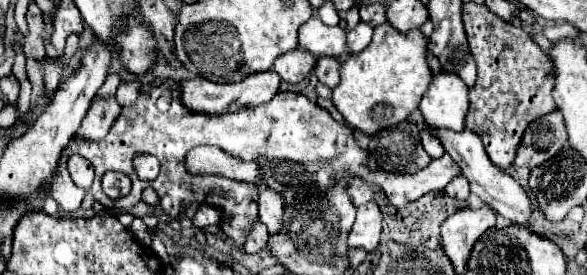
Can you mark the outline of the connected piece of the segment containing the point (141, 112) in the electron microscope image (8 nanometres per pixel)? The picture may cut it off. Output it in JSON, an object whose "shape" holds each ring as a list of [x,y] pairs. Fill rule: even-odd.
{"shape":[[[172,81],[154,87],[150,91],[150,99],[138,97],[138,101],[130,107],[124,107],[120,117],[116,119],[114,127],[110,129],[110,135],[102,139],[102,143],[82,143],[82,141],[72,141],[62,157],[62,163],[66,165],[68,157],[72,153],[78,153],[86,157],[96,171],[96,179],[92,185],[92,195],[106,205],[106,195],[100,187],[100,179],[104,171],[122,171],[132,179],[132,191],[126,197],[120,197],[116,201],[110,201],[112,207],[130,211],[138,201],[140,195],[146,187],[156,189],[162,211],[176,219],[180,215],[182,207],[188,207],[192,203],[208,203],[214,207],[220,207],[224,213],[232,215],[232,221],[220,221],[218,227],[234,239],[236,245],[246,243],[246,233],[252,225],[252,219],[258,219],[258,187],[254,183],[244,183],[244,185],[234,185],[230,179],[218,179],[218,177],[192,177],[184,169],[184,157],[190,147],[194,145],[218,145],[230,155],[240,157],[242,161],[254,161],[260,165],[260,177],[266,187],[274,187],[274,191],[282,197],[286,205],[292,205],[294,199],[304,199],[302,191],[304,187],[318,187],[320,191],[326,191],[334,187],[336,183],[348,185],[352,179],[362,179],[366,183],[378,185],[384,193],[386,199],[394,207],[404,207],[422,195],[430,191],[442,191],[450,179],[460,175],[458,165],[448,157],[432,159],[432,163],[426,169],[420,169],[414,175],[396,175],[396,173],[386,173],[380,169],[370,169],[368,165],[368,151],[362,149],[356,139],[354,139],[354,127],[344,125],[336,121],[328,111],[320,109],[314,101],[310,101],[302,93],[276,93],[268,103],[258,105],[258,107],[246,107],[242,111],[236,111],[234,115],[190,115],[186,109],[182,109],[182,103],[178,103],[178,89],[174,87]],[[170,91],[172,103],[166,113],[160,113],[156,109],[156,99],[164,93]],[[136,155],[154,155],[160,161],[160,173],[154,181],[142,181],[138,179],[134,171],[134,157]]]}

